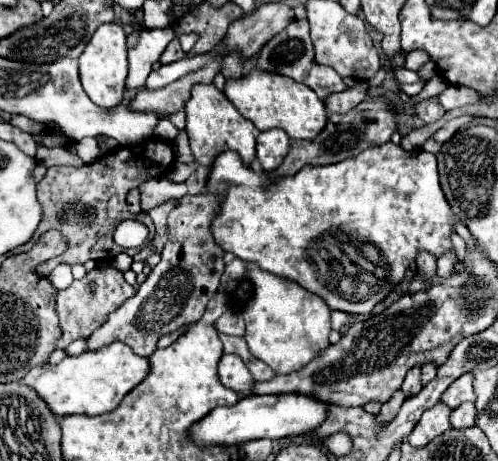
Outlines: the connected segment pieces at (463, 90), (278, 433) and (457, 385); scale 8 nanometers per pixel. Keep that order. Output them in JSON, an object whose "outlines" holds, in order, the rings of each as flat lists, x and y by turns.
{"outlines":[[[449,85,443,93,437,95,437,99,441,101,441,105,451,111,457,107,465,107,477,101,477,91,469,89,469,87,457,87,457,85]],[[289,393,289,395,251,395,241,399,231,407,217,407,205,419,191,427,191,437,195,445,239,445,251,439,285,439,299,437,315,431,327,419,329,405,307,395]],[[473,373,459,377,441,397,441,401,447,403,451,409,459,407,465,401,475,401,475,399,477,399,477,395,473,391]]]}

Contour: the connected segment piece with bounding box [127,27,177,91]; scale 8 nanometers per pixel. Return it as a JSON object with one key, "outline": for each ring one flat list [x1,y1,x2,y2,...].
{"outline":[[173,27,151,29,143,31,133,47,129,47,129,77,127,77,127,91,141,89,145,85,147,75,151,73,153,61,159,61,165,47,175,39]]}

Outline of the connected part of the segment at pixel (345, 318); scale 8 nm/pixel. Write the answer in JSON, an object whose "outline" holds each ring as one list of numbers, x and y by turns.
{"outline":[[331,311,331,329,341,331,341,329,345,329,351,321,353,321,353,317,351,317,351,315,341,313,341,311]]}

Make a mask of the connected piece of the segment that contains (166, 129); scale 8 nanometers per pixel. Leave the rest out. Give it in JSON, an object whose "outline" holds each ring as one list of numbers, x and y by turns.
{"outline":[[167,118,161,119,153,132,153,137,167,142,173,142,177,135,177,128]]}

